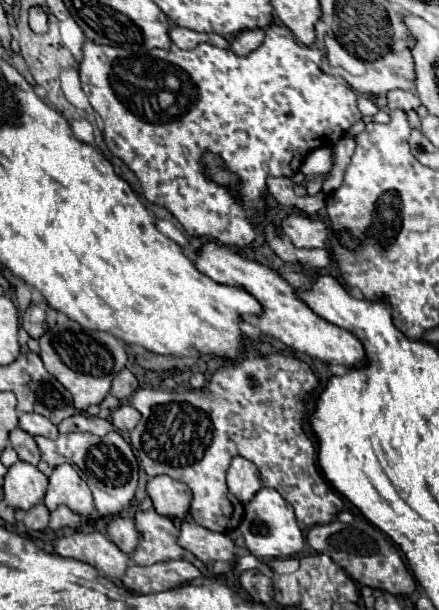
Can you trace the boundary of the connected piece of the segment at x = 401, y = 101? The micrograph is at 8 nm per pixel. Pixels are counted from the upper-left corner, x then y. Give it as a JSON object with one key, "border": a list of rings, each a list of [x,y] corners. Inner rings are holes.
{"border":[[[401,89],[389,91],[389,93],[387,93],[387,99],[389,99],[389,109],[409,111],[409,109],[417,109],[417,107],[419,107],[419,99],[417,99],[417,95],[411,93],[411,91],[401,91]]]}

